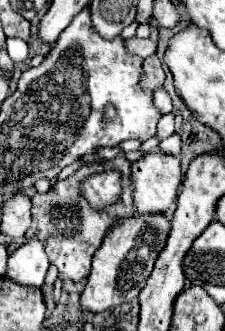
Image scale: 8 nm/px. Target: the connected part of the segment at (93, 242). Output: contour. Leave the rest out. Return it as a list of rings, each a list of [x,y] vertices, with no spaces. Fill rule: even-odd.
[[[118,155],[110,161],[102,161],[102,163],[90,163],[90,165],[84,165],[80,167],[74,175],[70,175],[68,179],[64,181],[56,181],[52,185],[52,189],[44,195],[34,195],[32,197],[32,225],[26,233],[26,237],[38,237],[44,247],[46,247],[46,253],[48,253],[48,259],[52,265],[58,267],[60,271],[60,279],[72,279],[72,281],[82,281],[88,277],[90,273],[90,261],[92,261],[92,255],[94,251],[102,245],[104,237],[108,235],[108,231],[112,229],[112,225],[122,219],[122,217],[132,217],[136,215],[136,209],[132,205],[132,191],[134,191],[134,185],[132,185],[132,177],[130,177],[130,169],[132,169],[132,163]],[[102,169],[120,169],[122,171],[122,187],[124,187],[124,193],[122,193],[122,199],[108,207],[108,209],[92,209],[84,197],[80,197],[80,191],[78,191],[78,185],[80,181],[90,175],[90,173],[96,173],[96,171],[102,171]]]

